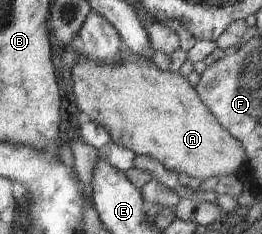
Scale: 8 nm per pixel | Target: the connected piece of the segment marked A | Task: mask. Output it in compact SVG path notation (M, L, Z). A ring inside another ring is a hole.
M131 53L135 61L93 63L81 59L71 67L75 101L83 117L107 129L111 143L157 159L169 171L206 180L214 175L238 175L246 163L245 149L215 119L187 78L161 70L152 60Z

